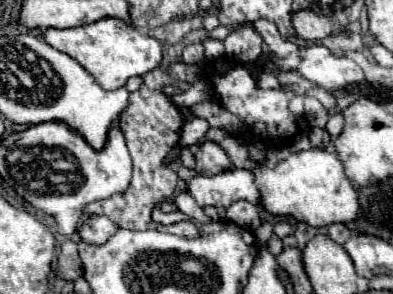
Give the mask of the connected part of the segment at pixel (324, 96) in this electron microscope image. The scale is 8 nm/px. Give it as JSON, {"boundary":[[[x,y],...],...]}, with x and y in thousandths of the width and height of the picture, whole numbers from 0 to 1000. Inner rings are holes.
{"boundary":[[[809,296],[796,303],[794,323],[802,327],[830,371],[840,371],[858,350],[855,333],[842,316],[830,306],[814,306]]]}

